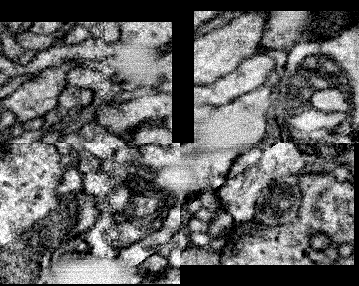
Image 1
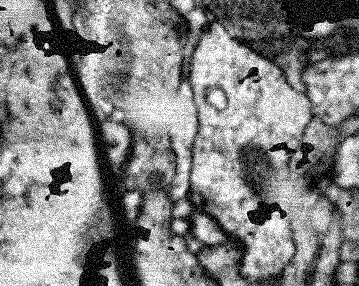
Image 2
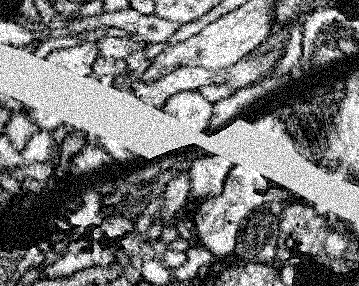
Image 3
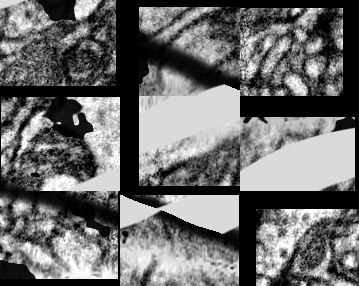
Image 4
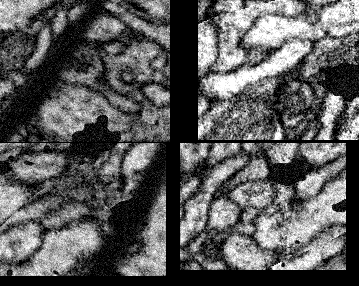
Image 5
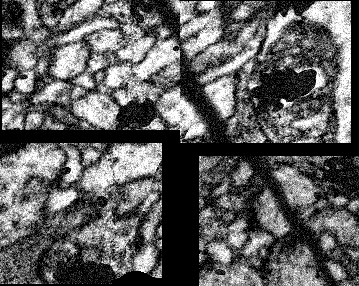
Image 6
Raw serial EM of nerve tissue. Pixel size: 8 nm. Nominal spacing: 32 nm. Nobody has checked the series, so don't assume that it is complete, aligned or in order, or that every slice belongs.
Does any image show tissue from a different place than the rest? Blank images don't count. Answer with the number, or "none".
2

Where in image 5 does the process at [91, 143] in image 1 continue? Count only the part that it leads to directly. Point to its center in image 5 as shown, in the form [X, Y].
[241, 252]

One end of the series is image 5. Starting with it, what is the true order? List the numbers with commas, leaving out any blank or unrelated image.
5, 4, 6, 3, 1

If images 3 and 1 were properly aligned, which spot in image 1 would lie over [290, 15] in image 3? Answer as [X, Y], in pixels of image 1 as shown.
[274, 41]

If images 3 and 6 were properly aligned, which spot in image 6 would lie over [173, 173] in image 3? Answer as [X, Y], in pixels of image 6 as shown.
[237, 162]

